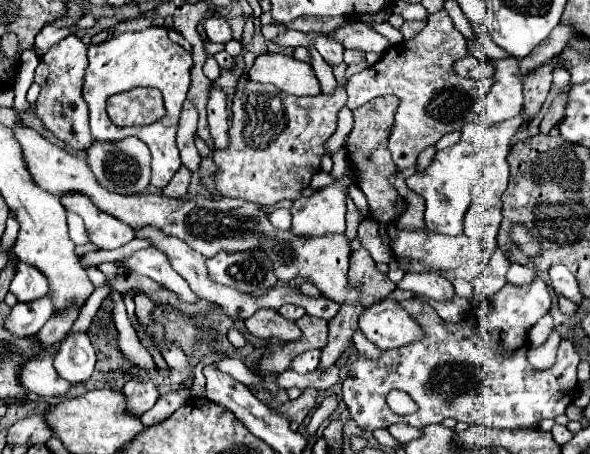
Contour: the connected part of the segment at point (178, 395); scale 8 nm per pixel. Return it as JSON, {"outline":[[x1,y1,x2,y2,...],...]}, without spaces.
{"outline":[[186,387,162,395,162,397,156,401,156,405,142,415,142,423,144,423,146,427,150,427,150,425,156,425,156,423,168,419,168,417,170,417,178,407,182,407,188,399,190,399,190,389,186,389]]}

